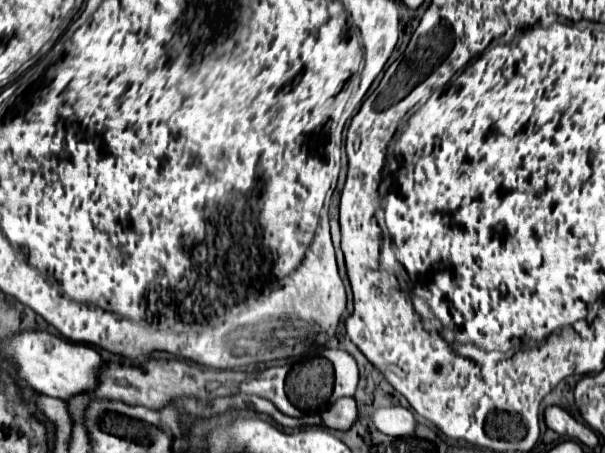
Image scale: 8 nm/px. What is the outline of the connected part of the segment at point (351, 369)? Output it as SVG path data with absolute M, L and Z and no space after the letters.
M340 348L330 352L326 358L334 364L334 370L336 370L336 384L334 384L334 392L330 400L334 402L340 396L354 396L356 384L358 384L358 368L354 358Z

